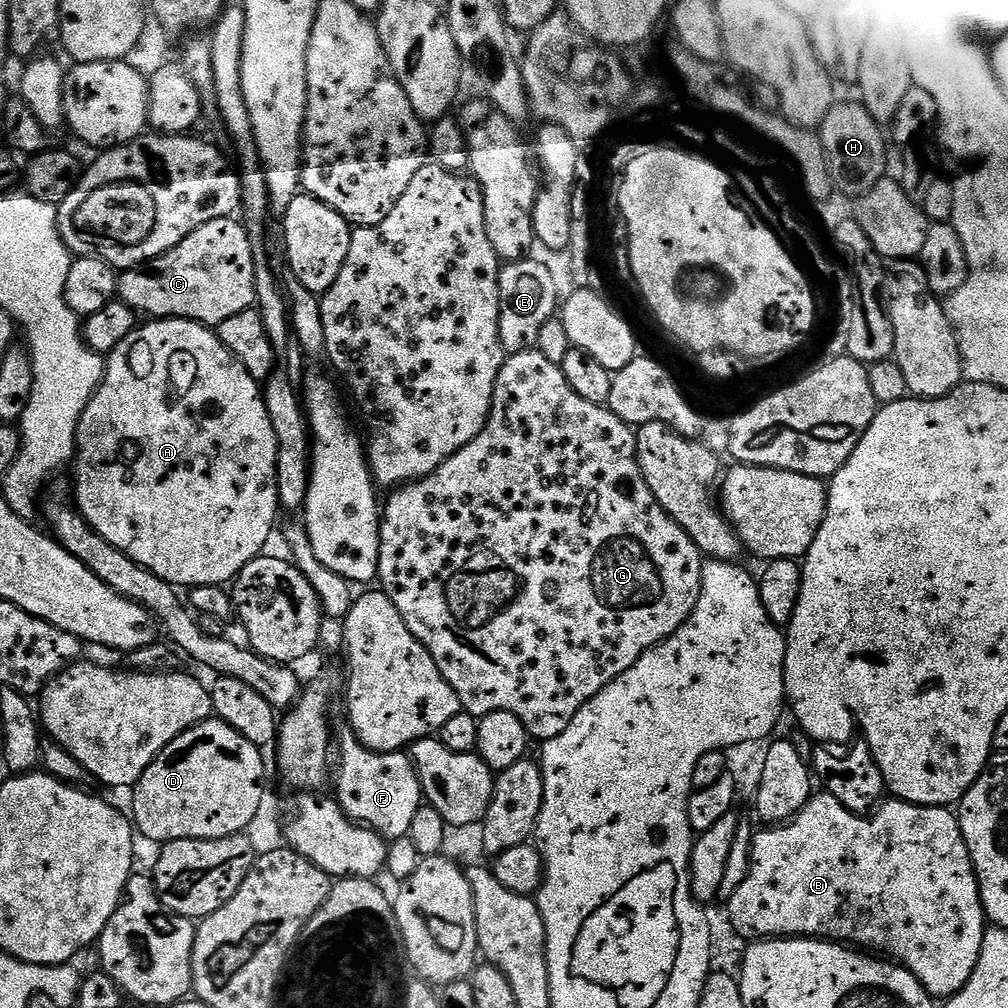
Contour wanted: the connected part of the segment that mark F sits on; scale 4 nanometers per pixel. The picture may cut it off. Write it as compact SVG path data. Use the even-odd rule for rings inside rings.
M344 726L340 732L340 769L335 769L334 784L335 780L334 799L350 819L373 828L388 842L408 835L410 822L422 807L422 793L416 766L407 751L372 752L361 746L351 727Z

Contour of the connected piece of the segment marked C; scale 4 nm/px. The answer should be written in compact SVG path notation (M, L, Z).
M225 218L215 220L214 222L206 222L206 226L198 226L198 230L194 230L194 234L190 234L186 238L182 238L182 242L178 242L178 246L174 246L166 254L162 254L158 258L148 260L144 264L137 264L135 268L123 269L116 277L116 294L119 303L125 304L137 314L143 314L148 318L175 318L178 320L193 320L205 326L219 326L222 322L226 322L226 318L234 318L234 314L242 314L249 311L256 303L256 260L252 256L252 243L247 229L243 223L236 218Z

